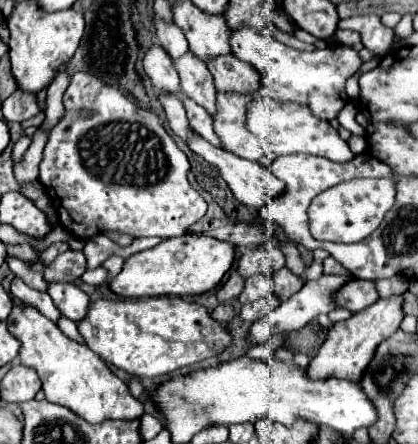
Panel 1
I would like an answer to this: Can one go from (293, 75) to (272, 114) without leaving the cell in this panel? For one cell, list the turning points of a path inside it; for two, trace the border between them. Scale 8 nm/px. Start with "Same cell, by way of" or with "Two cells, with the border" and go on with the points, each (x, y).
Two cells, with the border (258, 95), (263, 98), (267, 97), (269, 100), (276, 100), (277, 104), (303, 105), (305, 108), (309, 108), (309, 112), (316, 119), (330, 122)

